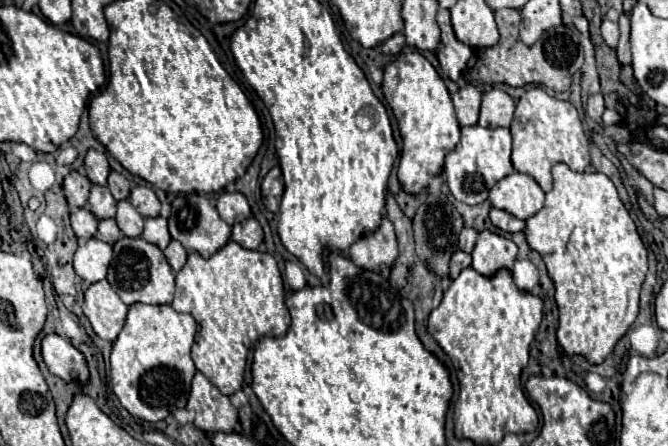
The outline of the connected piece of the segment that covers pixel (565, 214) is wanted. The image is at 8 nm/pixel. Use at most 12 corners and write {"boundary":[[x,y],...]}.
{"boundary":[[552,167],[526,221],[560,351],[598,365],[638,317],[646,247],[604,173]]}

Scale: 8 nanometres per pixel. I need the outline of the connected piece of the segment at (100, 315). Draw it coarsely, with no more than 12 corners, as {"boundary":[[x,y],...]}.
{"boundary":[[102,279],[84,291],[82,311],[100,339],[114,341],[128,307]]}

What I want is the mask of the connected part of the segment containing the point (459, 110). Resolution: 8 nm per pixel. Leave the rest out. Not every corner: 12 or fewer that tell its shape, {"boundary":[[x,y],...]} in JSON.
{"boundary":[[474,85],[462,87],[454,97],[462,127],[476,125],[482,93]]}

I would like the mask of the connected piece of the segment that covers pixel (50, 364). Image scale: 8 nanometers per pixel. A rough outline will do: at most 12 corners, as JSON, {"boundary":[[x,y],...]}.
{"boundary":[[42,339],[42,359],[64,381],[88,381],[84,355],[66,339]]}

